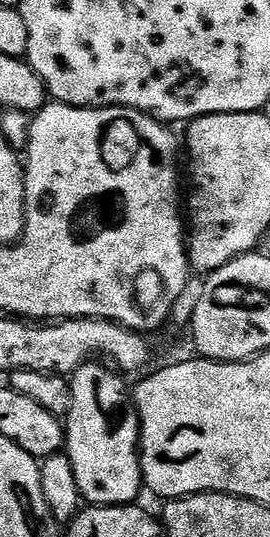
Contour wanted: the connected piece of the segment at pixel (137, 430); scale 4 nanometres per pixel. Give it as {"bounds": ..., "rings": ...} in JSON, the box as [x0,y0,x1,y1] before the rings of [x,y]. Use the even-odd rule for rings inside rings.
{"bounds":[64,364,143,506],"rings":[[[105,364],[80,366],[69,382],[71,408],[64,419],[65,448],[71,468],[75,468],[75,480],[79,484],[82,499],[91,506],[128,506],[136,503],[143,494],[141,476],[141,421],[137,415],[137,405],[133,403],[130,387],[125,387],[122,375]]]}

